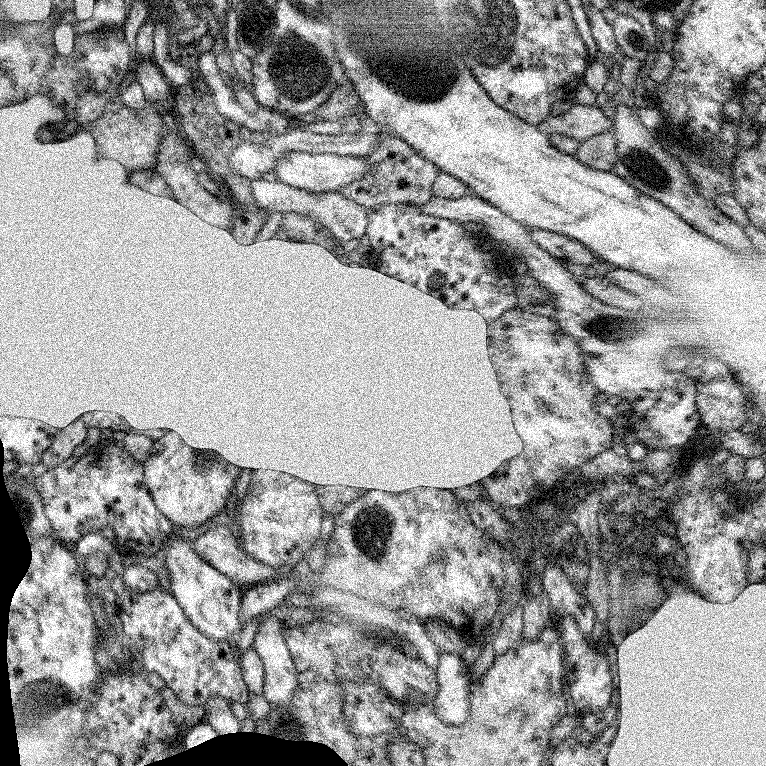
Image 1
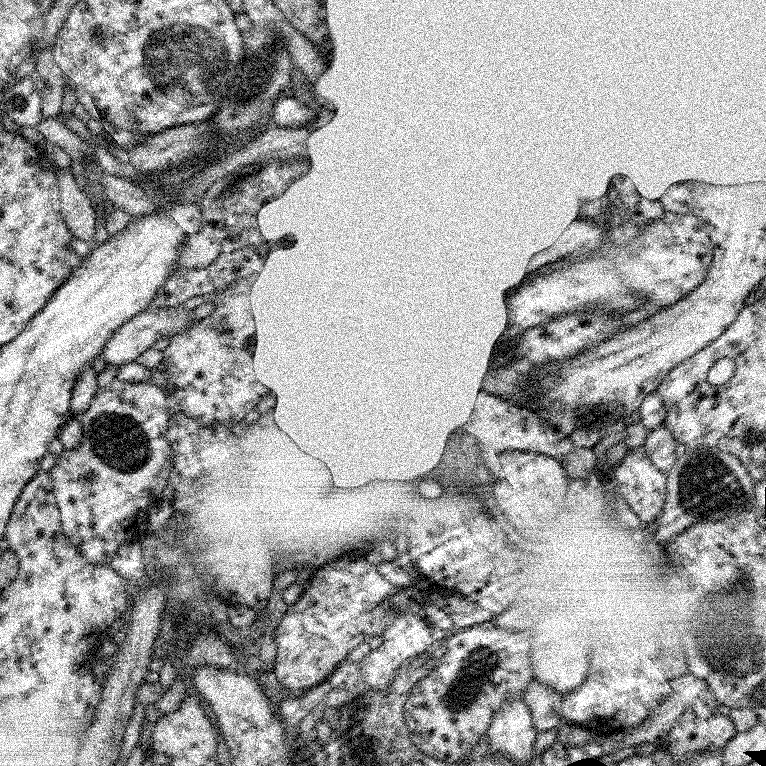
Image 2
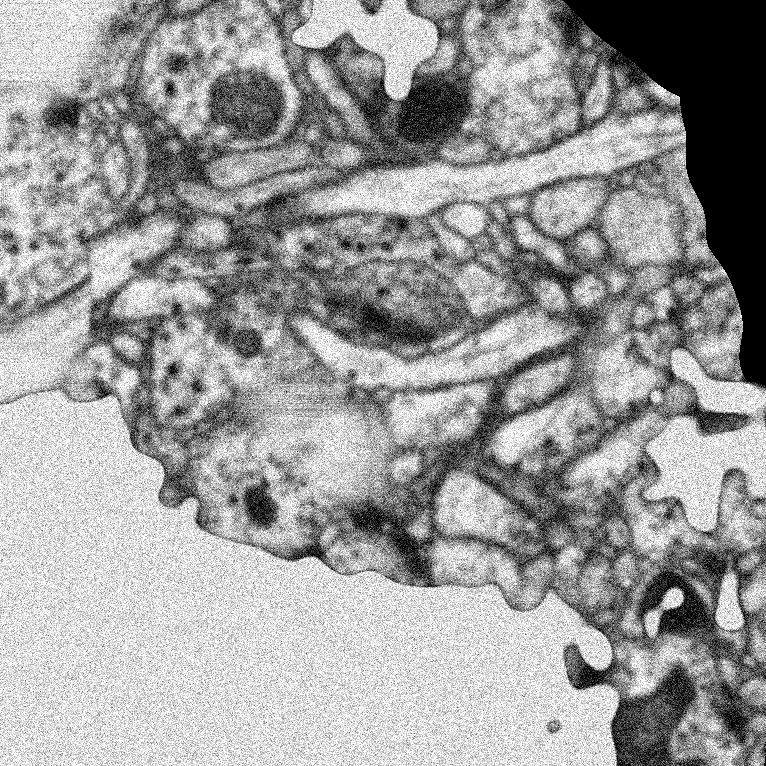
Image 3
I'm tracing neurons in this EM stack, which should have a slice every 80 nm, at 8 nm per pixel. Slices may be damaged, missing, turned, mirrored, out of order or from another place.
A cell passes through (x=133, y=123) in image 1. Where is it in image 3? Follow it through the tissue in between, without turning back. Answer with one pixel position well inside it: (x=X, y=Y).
(x=642, y=231)

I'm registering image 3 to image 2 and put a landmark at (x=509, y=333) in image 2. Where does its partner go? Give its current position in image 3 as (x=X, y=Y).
(x=512, y=416)

